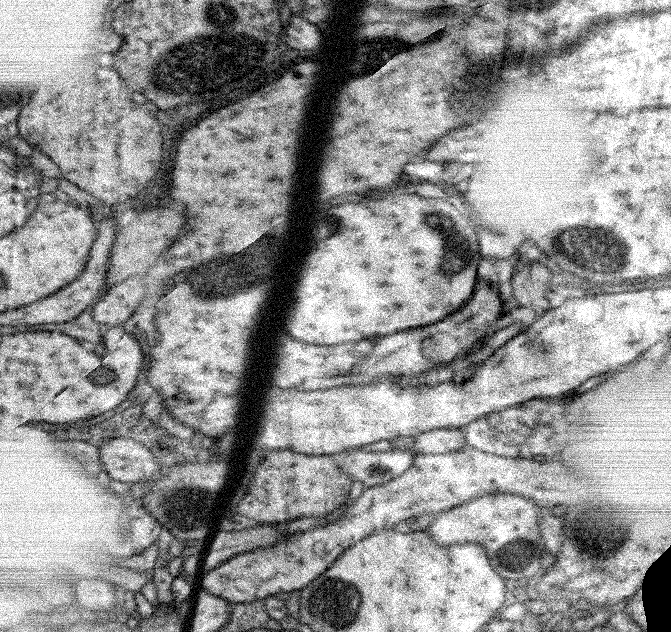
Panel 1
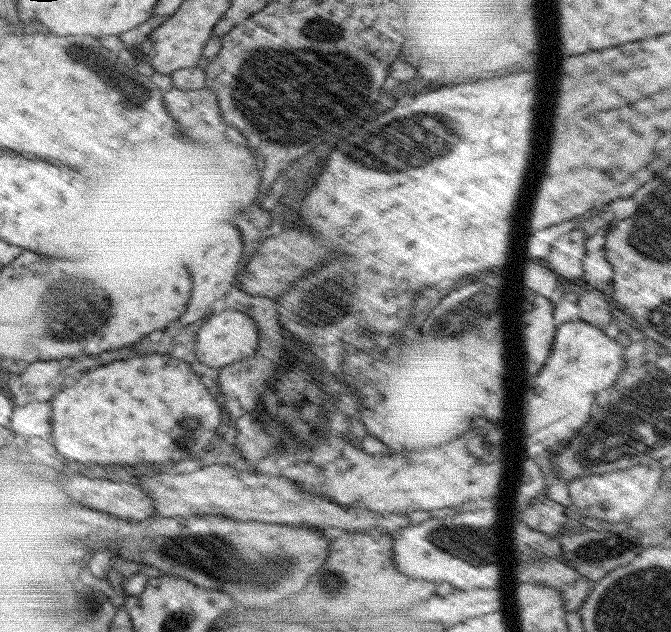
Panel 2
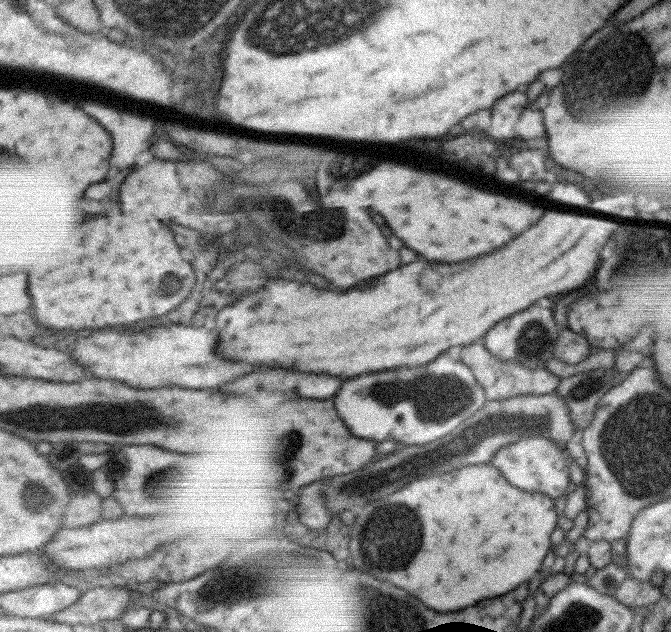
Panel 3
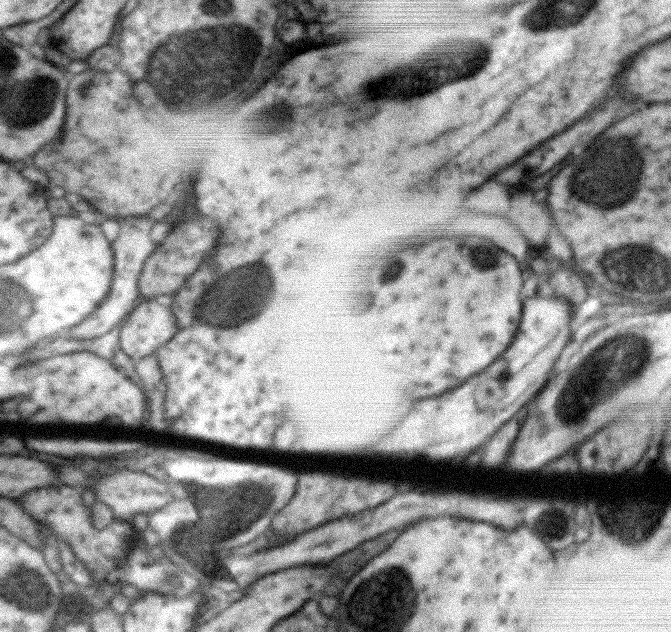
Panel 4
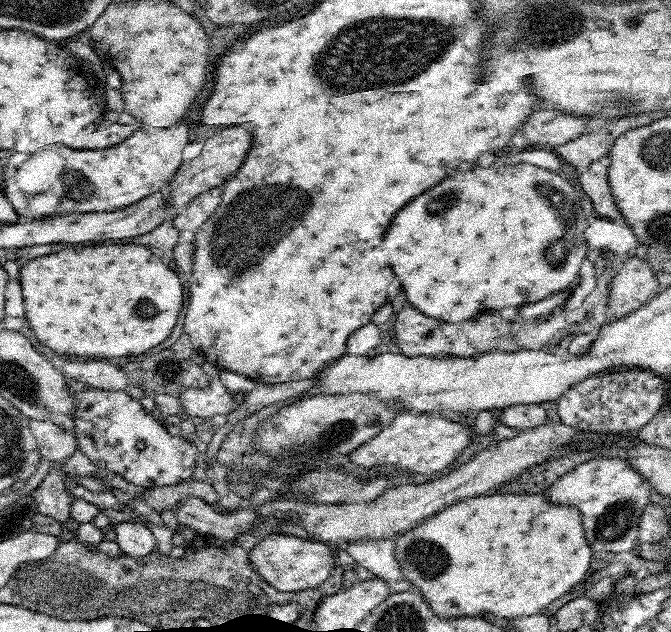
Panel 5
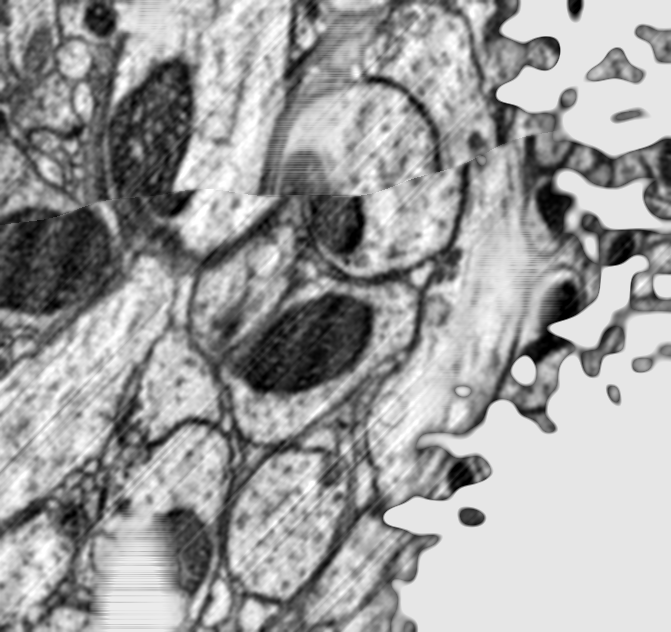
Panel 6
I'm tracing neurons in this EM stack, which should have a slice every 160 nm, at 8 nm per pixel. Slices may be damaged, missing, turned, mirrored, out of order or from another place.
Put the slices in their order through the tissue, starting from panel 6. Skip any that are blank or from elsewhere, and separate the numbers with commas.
6, 3, 2, 4, 1, 5

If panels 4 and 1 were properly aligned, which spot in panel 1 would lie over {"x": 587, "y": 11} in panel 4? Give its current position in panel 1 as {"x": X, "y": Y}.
{"x": 571, "y": 0}

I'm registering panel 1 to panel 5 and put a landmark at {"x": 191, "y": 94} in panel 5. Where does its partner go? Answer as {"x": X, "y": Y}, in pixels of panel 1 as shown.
{"x": 140, "y": 171}

